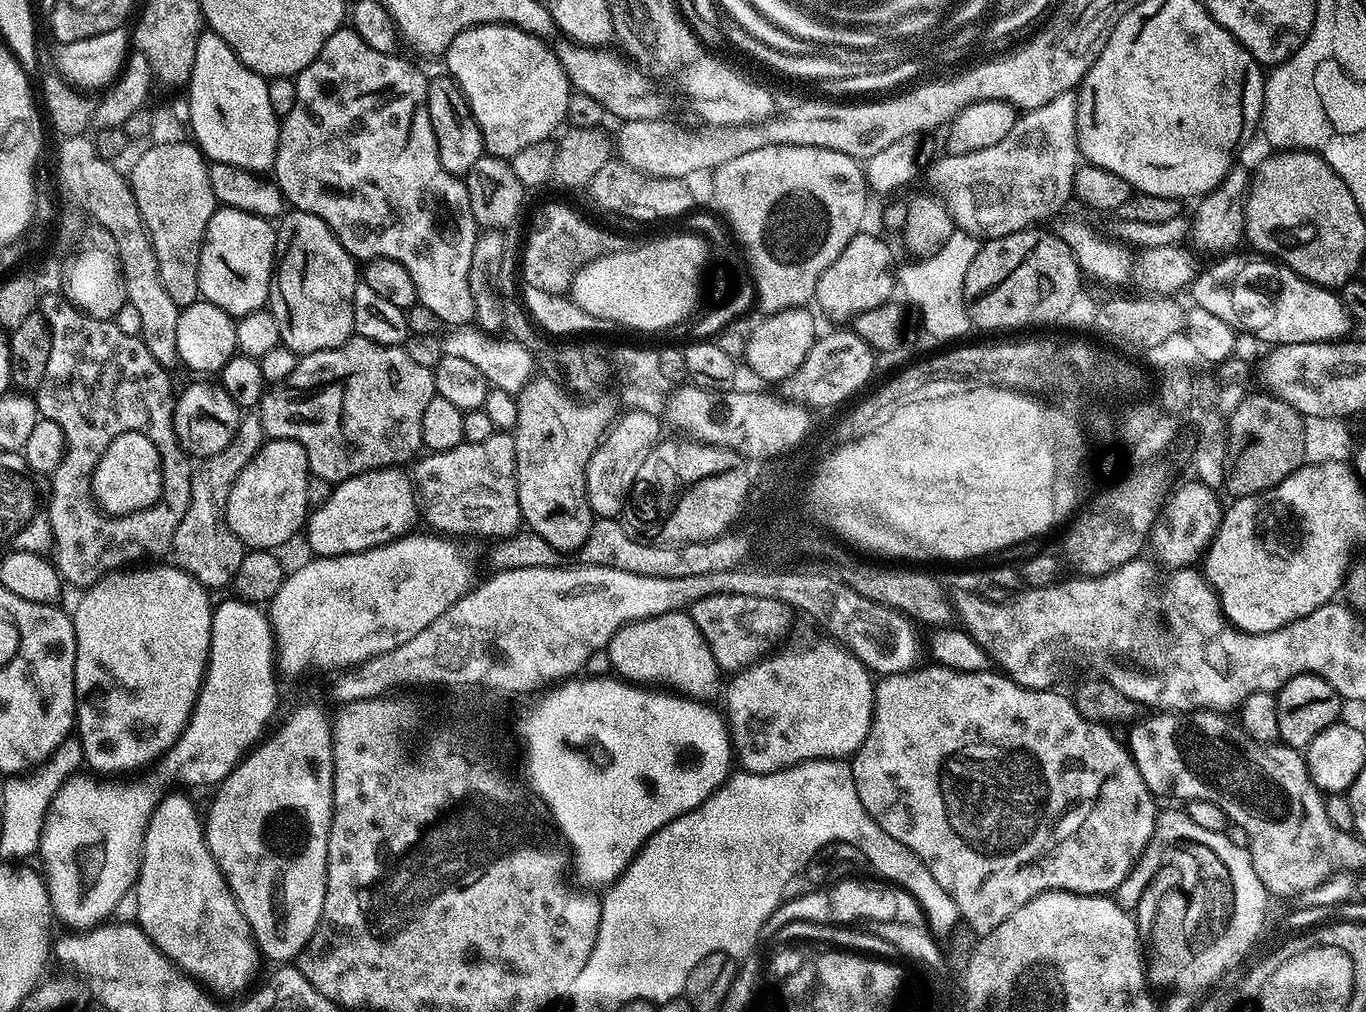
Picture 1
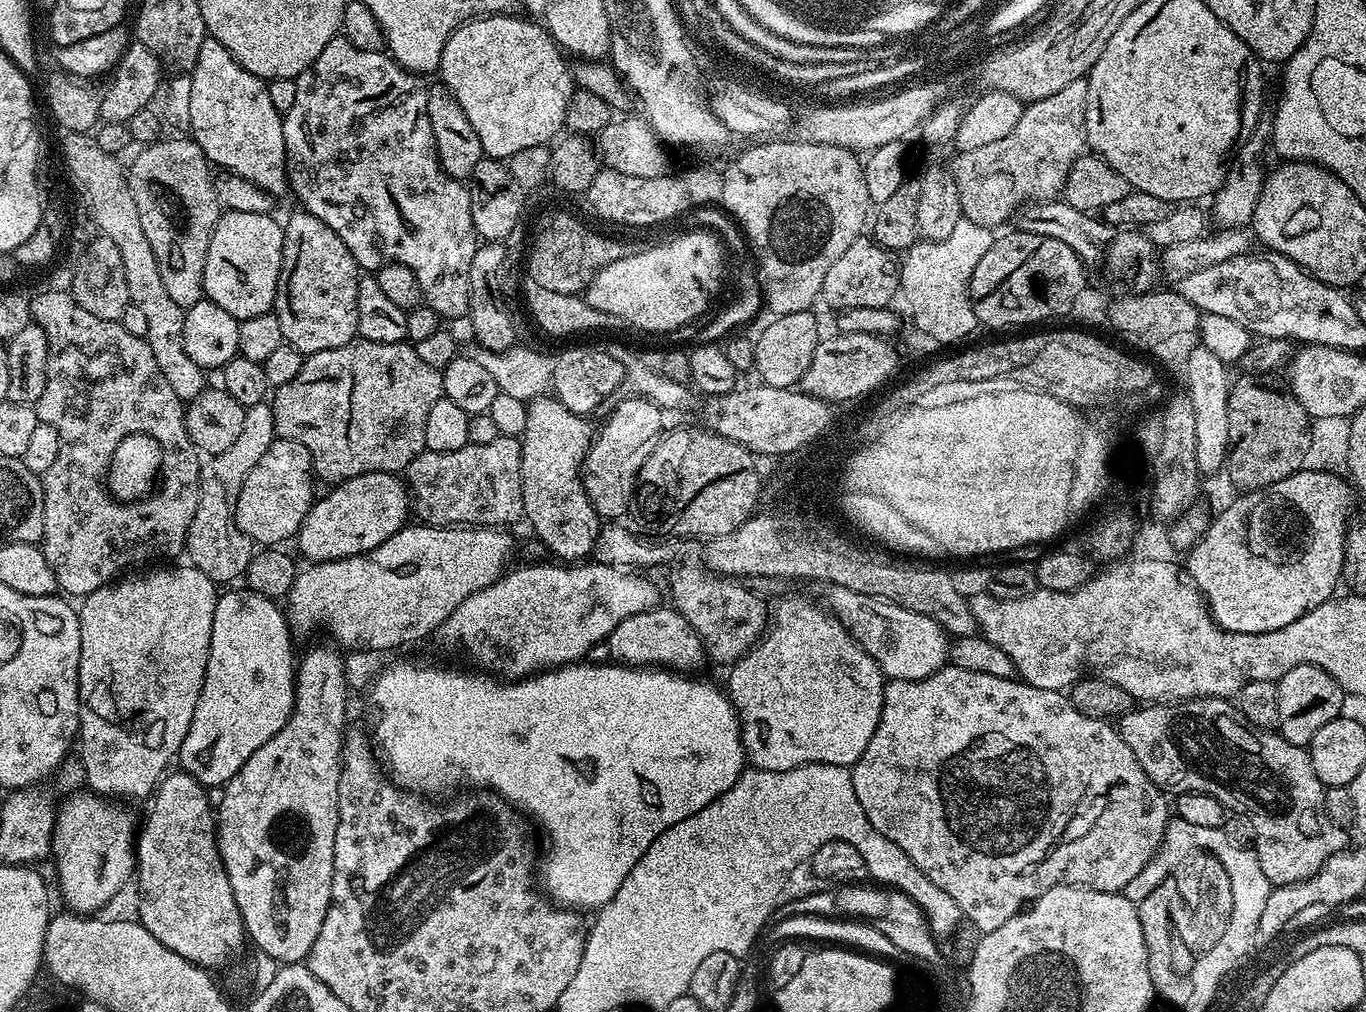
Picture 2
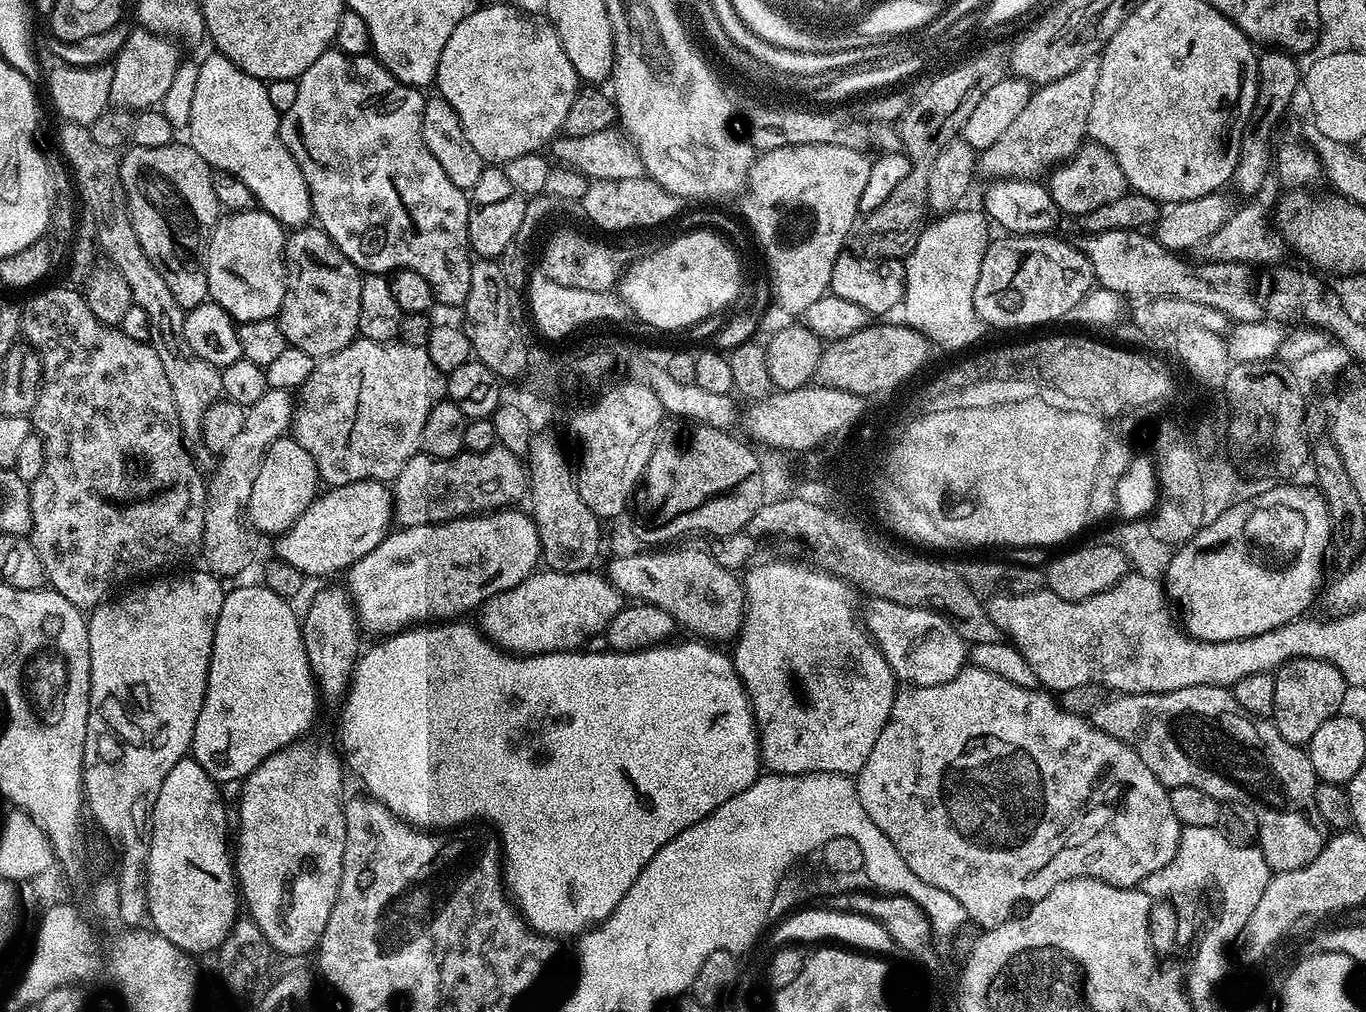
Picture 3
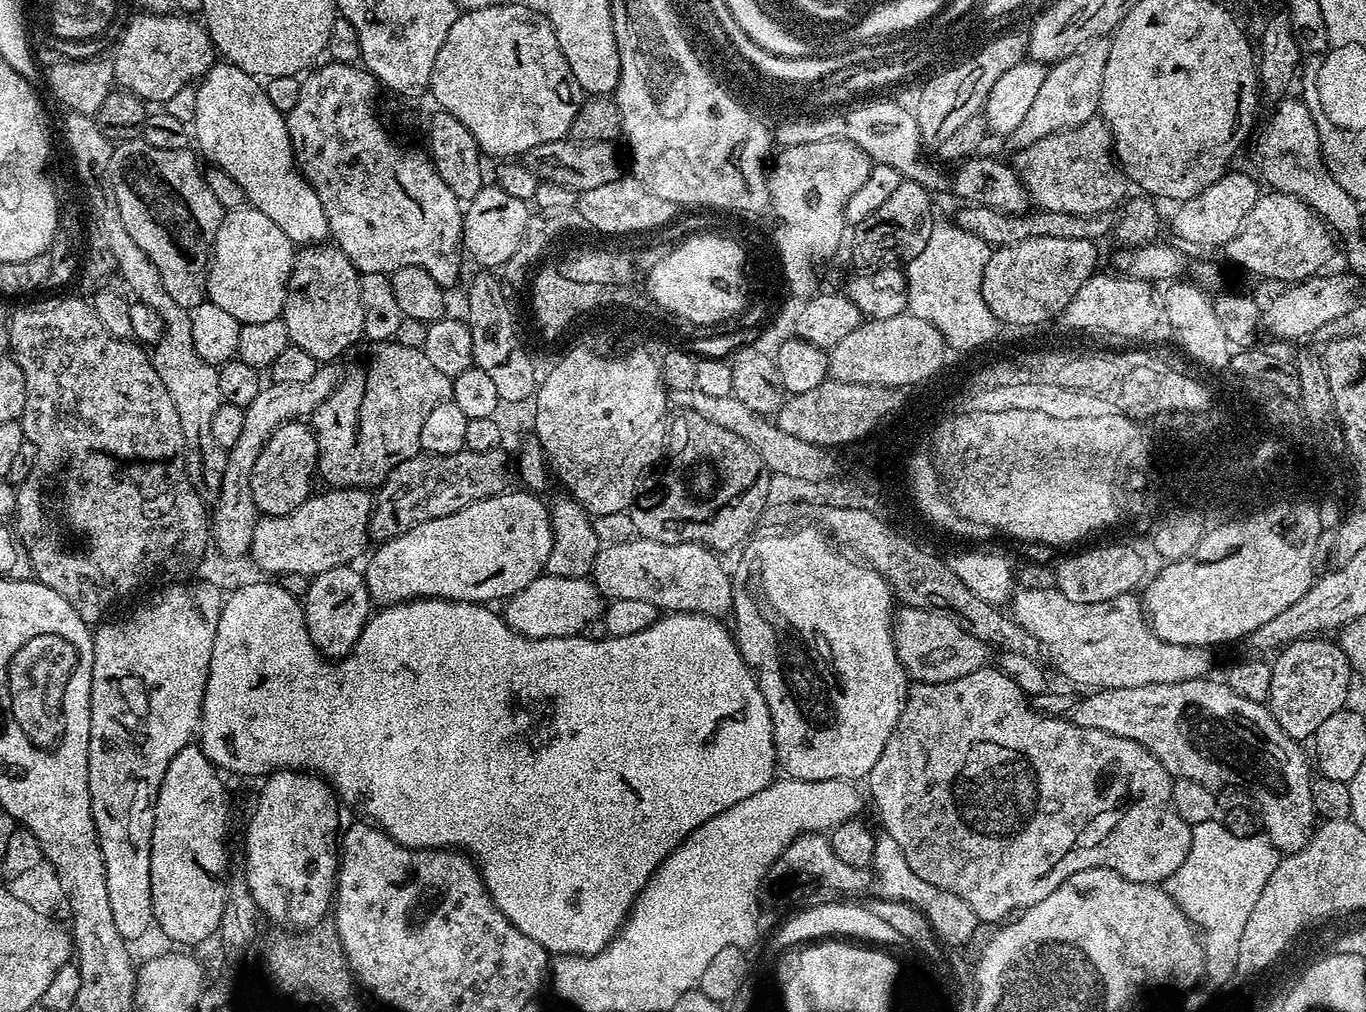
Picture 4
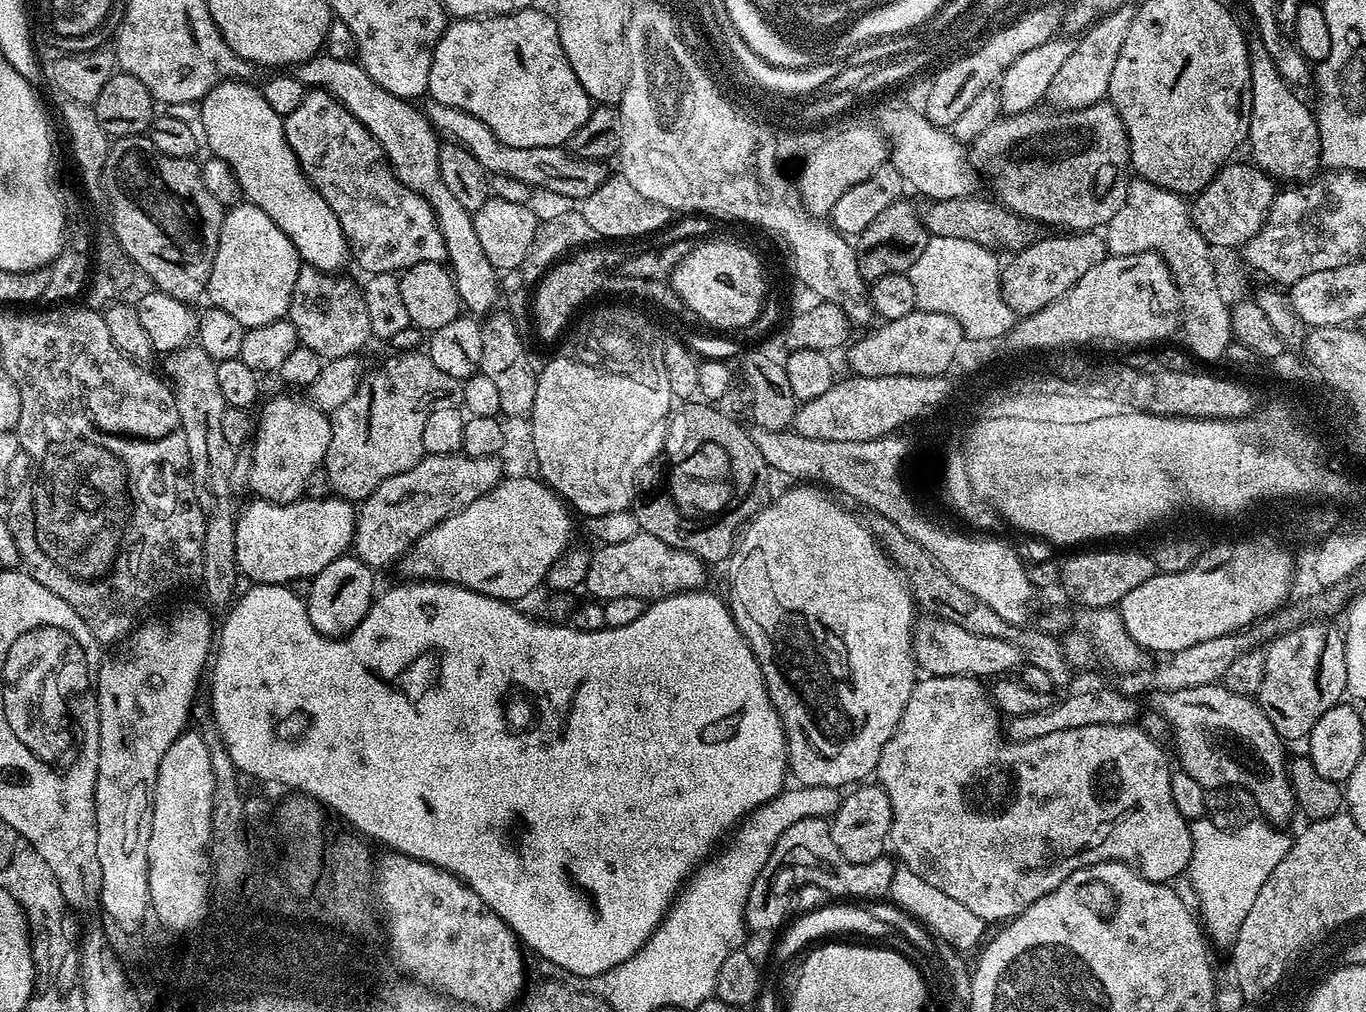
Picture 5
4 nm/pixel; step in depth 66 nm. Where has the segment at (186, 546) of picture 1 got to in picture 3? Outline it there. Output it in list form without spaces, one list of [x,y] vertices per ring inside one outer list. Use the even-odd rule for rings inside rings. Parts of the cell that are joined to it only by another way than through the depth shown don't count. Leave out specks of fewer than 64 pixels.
[[[269,388],[266,394],[262,394],[262,398],[258,398],[258,402],[254,402],[254,406],[246,409],[242,430],[238,430],[234,442],[230,442],[230,446],[226,446],[226,450],[215,461],[214,467],[211,469],[212,481],[210,478],[206,484],[207,496],[205,498],[204,533],[202,534],[202,557],[204,556],[205,562],[208,563],[205,564],[207,571],[221,578],[238,575],[243,568],[251,566],[252,559],[256,556],[256,539],[258,539],[258,536],[246,523],[250,490],[254,486],[254,478],[258,478],[260,463],[264,461],[264,451],[289,431],[292,425],[293,411],[294,396],[292,392]]]

